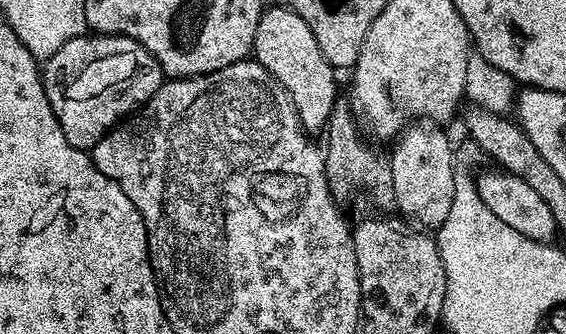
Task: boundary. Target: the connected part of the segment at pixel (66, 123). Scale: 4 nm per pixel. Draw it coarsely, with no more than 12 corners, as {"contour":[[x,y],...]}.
{"contour":[[85,34],[43,65],[46,98],[91,150],[164,85],[134,38]]}

